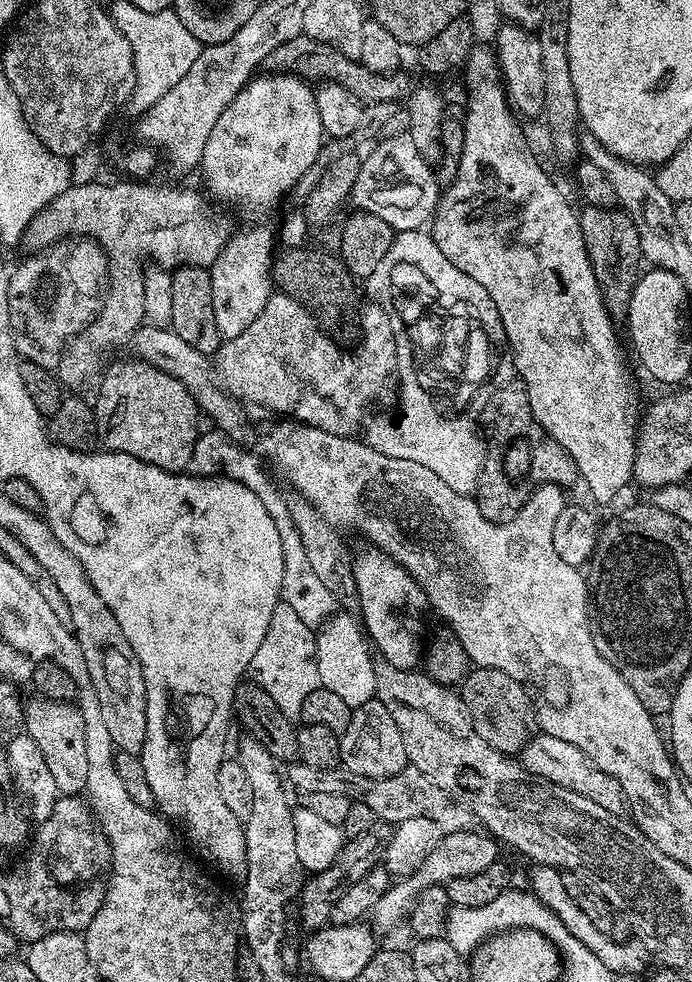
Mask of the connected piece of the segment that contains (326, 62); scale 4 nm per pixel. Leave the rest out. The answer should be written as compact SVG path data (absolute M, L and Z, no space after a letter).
M303 34L290 38L290 42L282 42L282 46L278 46L278 50L270 50L270 54L266 54L263 67L272 74L299 76L305 82L329 80L350 90L352 97L359 100L361 105L407 101L414 87L414 81L408 76L403 76L403 71L375 72L366 70L366 66L359 60L346 58L346 54L342 54L342 50Z

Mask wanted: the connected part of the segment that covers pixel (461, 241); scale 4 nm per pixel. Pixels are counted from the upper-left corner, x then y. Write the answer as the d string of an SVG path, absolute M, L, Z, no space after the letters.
M473 50L469 52L468 59L462 69L462 75L464 75L465 82L468 83L469 92L468 104L466 103L464 113L464 145L462 146L462 158L458 162L458 178L454 178L454 182L449 188L443 189L440 203L436 205L436 215L430 221L430 234L434 238L438 250L442 250L442 254L446 254L446 258L450 258L450 262L454 262L454 266L458 266L458 270L462 270L462 274L470 274L470 278L474 278L474 282L478 282L478 286L482 286L482 290L486 290L486 294L490 294L489 301L494 302L496 307L498 324L499 320L501 324L499 327L502 329L503 336L508 340L508 350L512 353L512 366L515 375L524 385L526 394L530 398L533 421L537 425L541 424L548 431L545 432L547 439L558 442L558 446L562 446L562 450L566 450L566 454L570 454L570 458L574 458L574 466L579 479L582 484L584 480L589 494L598 503L608 504L628 483L630 485L633 483L632 471L636 458L636 438L642 421L640 396L636 393L632 372L628 369L627 362L624 361L624 352L620 349L619 338L616 337L617 325L602 302L602 294L598 290L598 282L594 278L590 258L586 254L586 242L582 242L582 230L580 229L580 217L577 209L575 207L572 209L571 202L560 193L559 186L548 177L547 170L536 161L535 154L528 149L528 140L524 137L523 130L516 125L518 116L512 105L508 103L508 93L505 92L500 79L500 69L496 63L495 51L479 52L479 50Z

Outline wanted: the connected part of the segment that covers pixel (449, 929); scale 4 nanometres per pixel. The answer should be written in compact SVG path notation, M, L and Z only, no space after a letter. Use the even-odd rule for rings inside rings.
M510 886L505 892L498 894L494 902L486 902L486 906L453 906L448 912L448 921L444 927L444 936L450 942L450 946L454 946L454 950L458 950L460 956L468 958L488 937L499 932L506 932L509 928L529 928L540 932L544 924L552 924L551 910L531 890L523 890Z

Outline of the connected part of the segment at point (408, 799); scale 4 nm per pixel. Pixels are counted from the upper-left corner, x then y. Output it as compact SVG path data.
M292 762L287 765L287 768L287 783L293 789L296 787L297 793L342 794L347 800L370 806L370 810L374 810L377 821L384 823L385 820L388 826L406 822L406 818L430 818L430 822L440 827L441 833L447 834L467 832L474 824L473 814L470 810L466 810L466 806L462 806L450 794L446 794L446 790L442 790L438 782L426 778L422 770L411 766L390 778L362 778L362 774L347 772L343 766L318 769L316 766Z

